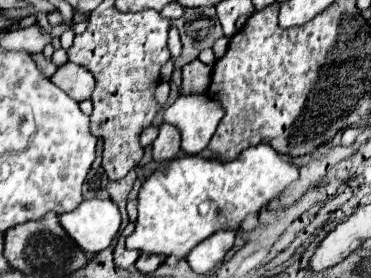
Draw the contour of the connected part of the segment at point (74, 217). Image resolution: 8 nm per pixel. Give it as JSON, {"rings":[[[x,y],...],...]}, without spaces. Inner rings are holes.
{"rings":[[[84,200],[76,210],[60,216],[70,238],[88,254],[106,250],[120,230],[120,212],[112,200]]]}

